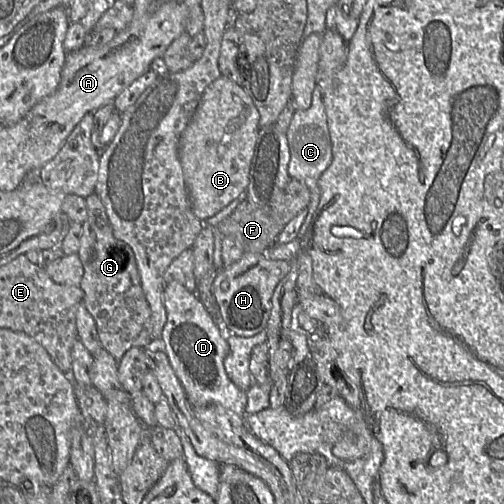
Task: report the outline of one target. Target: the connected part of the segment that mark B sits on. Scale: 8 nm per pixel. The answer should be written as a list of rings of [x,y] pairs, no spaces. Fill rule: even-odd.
[[[224,76],[214,80],[203,91],[178,142],[185,186],[191,210],[197,219],[206,221],[244,195],[260,128],[259,117],[257,108],[243,88]]]

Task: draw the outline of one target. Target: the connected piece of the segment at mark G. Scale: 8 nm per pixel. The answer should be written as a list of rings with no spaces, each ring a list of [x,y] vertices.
[[[93,194],[87,196],[85,200],[88,216],[82,223],[80,247],[77,252],[84,269],[79,284],[84,293],[82,303],[95,320],[98,338],[103,349],[114,359],[119,360],[131,348],[148,347],[154,341],[152,338],[151,309],[142,289],[132,249],[114,237],[113,229],[100,198]]]

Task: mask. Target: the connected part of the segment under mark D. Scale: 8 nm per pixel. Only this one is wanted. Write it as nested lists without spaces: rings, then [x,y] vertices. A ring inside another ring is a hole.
[[[178,282],[166,284],[163,292],[163,304],[166,311],[166,322],[161,332],[163,350],[167,354],[171,367],[183,386],[189,401],[193,406],[220,406],[243,417],[248,416],[245,414],[247,391],[238,388],[229,379],[225,370],[224,360],[229,353],[227,333],[221,331],[215,318],[207,312],[195,292],[188,291]]]

